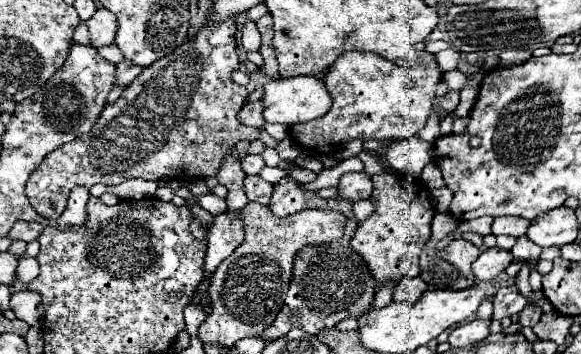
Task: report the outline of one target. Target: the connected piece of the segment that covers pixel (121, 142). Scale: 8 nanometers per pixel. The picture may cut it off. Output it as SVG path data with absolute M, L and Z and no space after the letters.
M236 17L224 21L208 19L208 23L204 23L194 37L186 39L176 51L172 51L172 55L166 55L164 59L142 69L142 73L124 89L122 97L116 103L104 107L96 127L92 127L90 133L82 135L82 139L62 145L44 157L44 161L34 169L26 183L30 205L40 215L58 219L66 207L70 191L76 185L118 185L128 177L142 177L150 181L188 181L192 177L216 177L220 161L230 147L242 139L254 141L260 135L258 129L238 123L238 111L242 109L248 91L246 87L240 87L232 81L232 73L236 69L240 69L236 49Z

